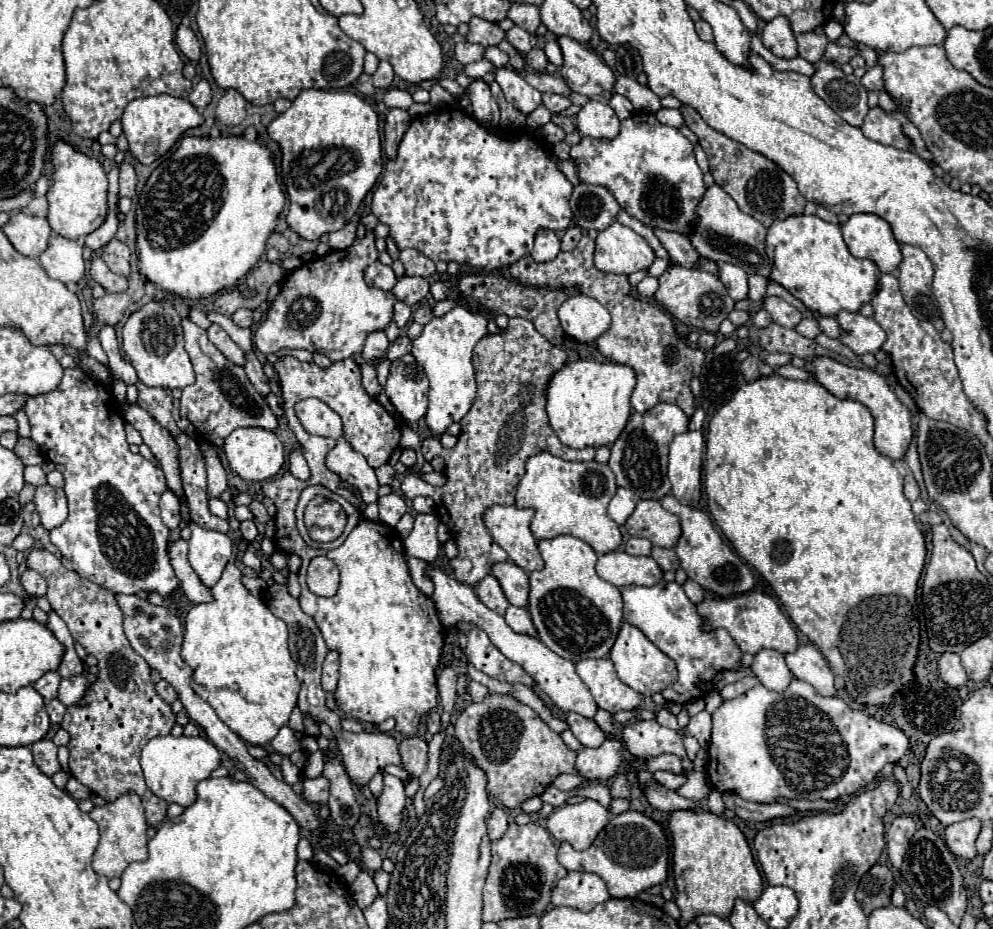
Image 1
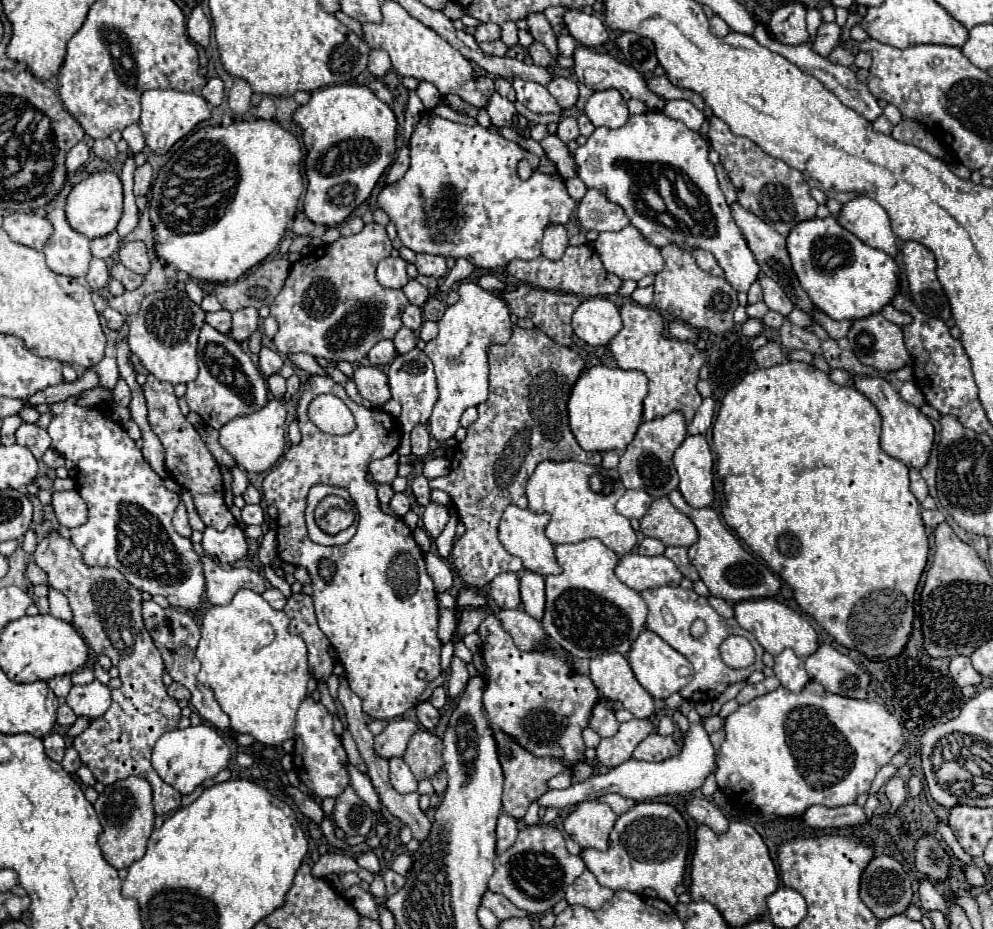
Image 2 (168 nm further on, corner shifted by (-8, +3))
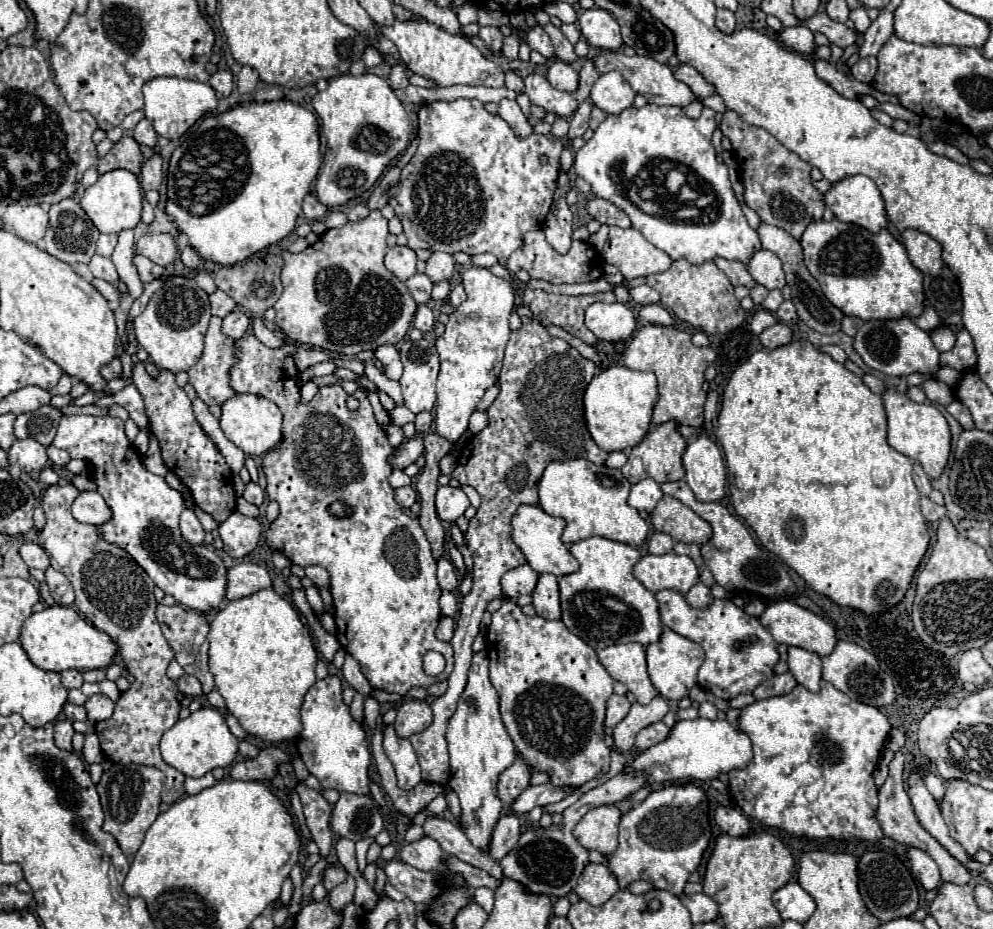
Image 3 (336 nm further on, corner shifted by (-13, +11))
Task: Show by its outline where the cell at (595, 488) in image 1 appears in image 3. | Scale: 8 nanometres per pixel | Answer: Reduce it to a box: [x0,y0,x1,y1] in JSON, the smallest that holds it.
[538,459,648,547]

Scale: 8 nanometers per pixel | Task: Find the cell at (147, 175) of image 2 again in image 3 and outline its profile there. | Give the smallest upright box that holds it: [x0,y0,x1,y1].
[140,155,162,191]

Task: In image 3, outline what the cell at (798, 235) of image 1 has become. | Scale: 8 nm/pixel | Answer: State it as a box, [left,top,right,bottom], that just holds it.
[800,219,922,319]

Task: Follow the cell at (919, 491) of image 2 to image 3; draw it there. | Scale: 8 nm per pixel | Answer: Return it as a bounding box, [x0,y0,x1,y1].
[914,463,932,495]

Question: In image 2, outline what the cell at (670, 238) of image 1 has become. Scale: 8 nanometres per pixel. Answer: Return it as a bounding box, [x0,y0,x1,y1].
[693,249,723,277]

